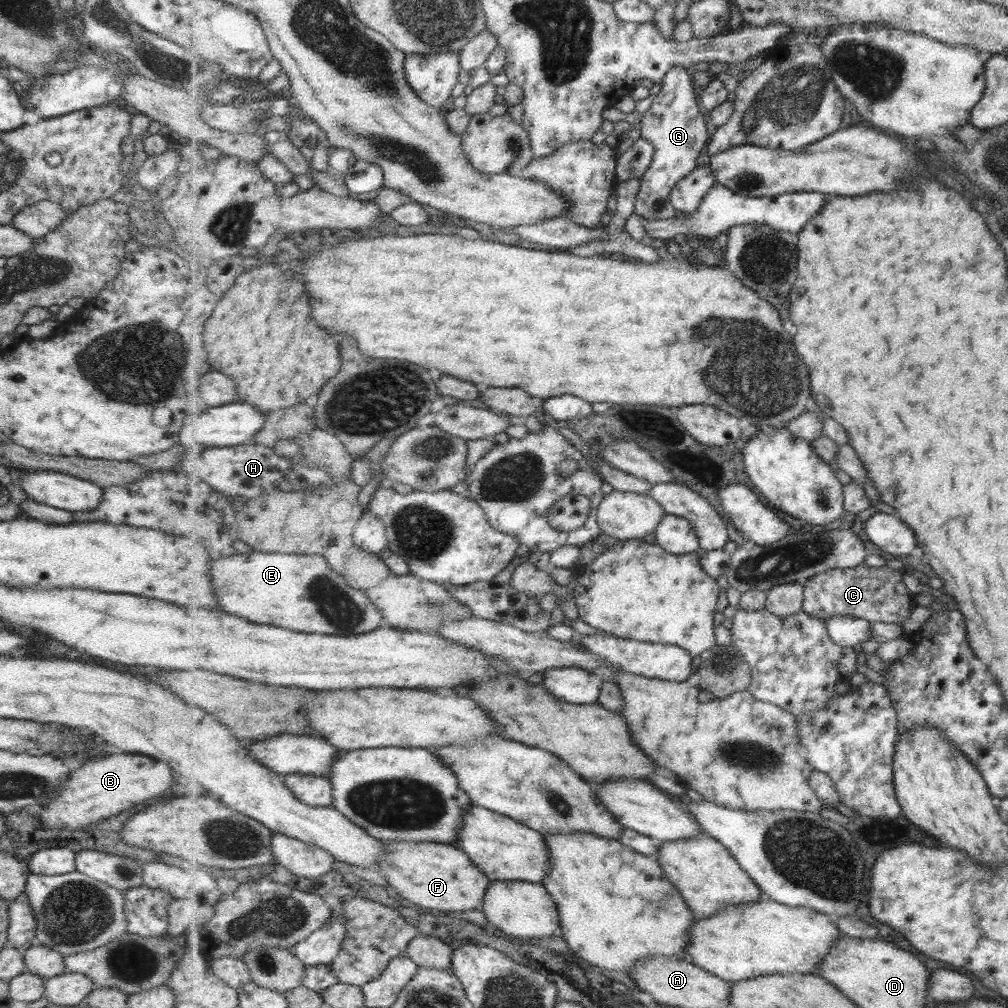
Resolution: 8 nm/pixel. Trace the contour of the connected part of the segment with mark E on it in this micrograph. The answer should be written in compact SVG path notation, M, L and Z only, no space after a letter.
M252 550L249 554L233 554L211 562L210 576L217 590L218 605L229 614L251 618L251 622L280 626L282 628L303 632L356 636L369 633L381 627L389 627L382 610L367 596L363 590L352 587L347 579L330 566L320 555L299 555L282 553L265 553Z

